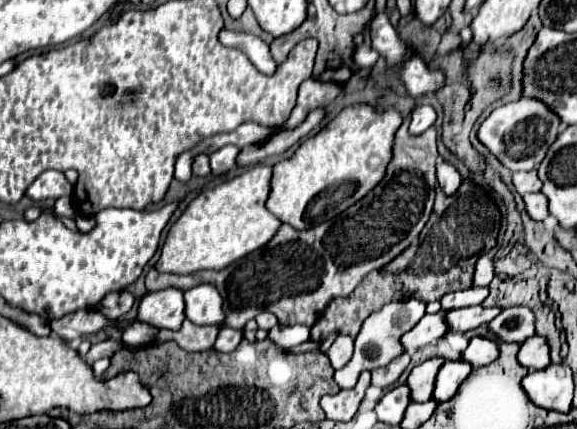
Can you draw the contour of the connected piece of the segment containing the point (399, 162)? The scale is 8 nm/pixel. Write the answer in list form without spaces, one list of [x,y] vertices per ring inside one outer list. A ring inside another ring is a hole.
[[[404,122],[396,132],[394,154],[382,182],[334,220],[326,220],[302,232],[282,224],[282,228],[278,228],[274,238],[264,248],[258,248],[250,256],[244,256],[220,272],[202,270],[178,276],[160,274],[150,268],[146,274],[146,290],[190,290],[200,282],[208,282],[214,284],[222,294],[226,312],[226,324],[197,326],[185,318],[182,328],[176,332],[160,330],[156,342],[174,340],[186,352],[209,350],[213,348],[222,326],[242,328],[248,318],[254,318],[260,312],[272,312],[280,324],[312,326],[330,300],[338,296],[350,296],[350,292],[354,292],[368,272],[384,268],[418,238],[434,206],[436,158],[436,130],[428,128],[426,132],[412,136],[408,134],[408,126]]]

